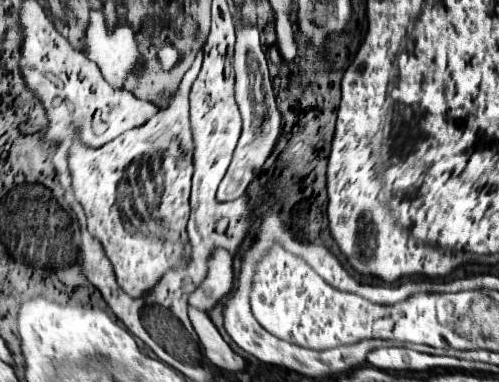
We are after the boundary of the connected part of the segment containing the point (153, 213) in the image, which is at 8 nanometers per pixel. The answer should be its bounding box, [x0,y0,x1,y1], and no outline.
[69,50,203,298]

